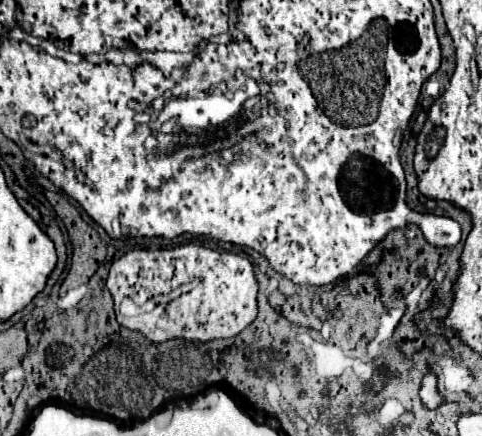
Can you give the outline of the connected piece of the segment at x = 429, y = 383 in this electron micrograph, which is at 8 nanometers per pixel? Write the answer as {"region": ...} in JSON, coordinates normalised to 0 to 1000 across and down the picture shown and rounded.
{"region":[[[890,856],[890,860],[882,860],[878,888],[873,888],[873,897],[869,897],[878,929],[890,933],[890,938],[898,938],[898,933],[907,933],[907,929],[915,924],[915,915],[911,915],[911,906],[907,906],[907,892],[902,892],[902,878],[907,878],[902,860]]]}

